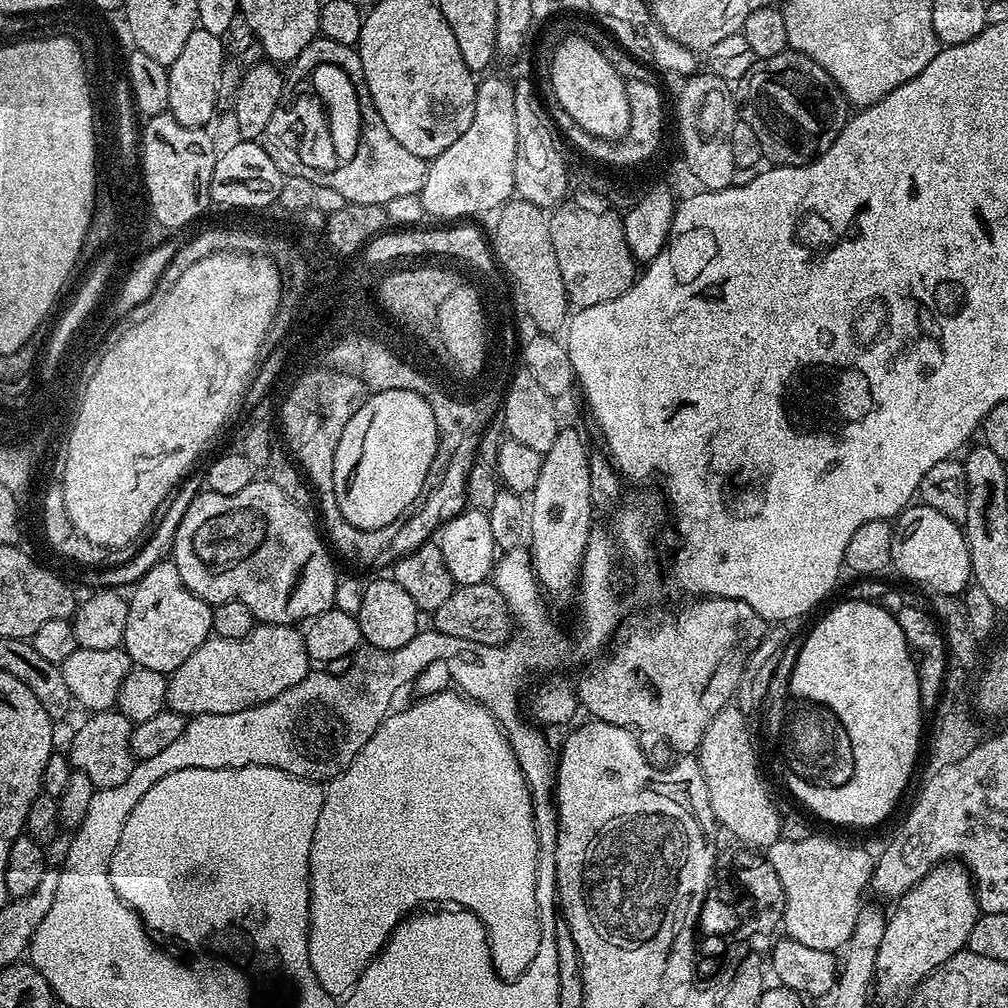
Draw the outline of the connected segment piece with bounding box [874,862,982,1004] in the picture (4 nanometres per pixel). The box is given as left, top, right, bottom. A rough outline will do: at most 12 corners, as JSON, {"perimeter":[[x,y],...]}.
{"perimeter":[[935,864],[887,913],[874,992],[905,999],[965,951],[972,873]]}

